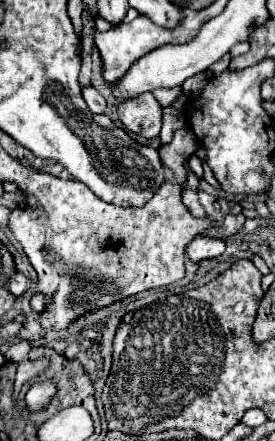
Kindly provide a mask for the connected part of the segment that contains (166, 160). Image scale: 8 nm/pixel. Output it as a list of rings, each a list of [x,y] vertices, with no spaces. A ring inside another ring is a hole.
[[[188,128],[178,130],[174,134],[174,140],[168,146],[160,146],[158,148],[160,158],[162,158],[162,164],[174,172],[180,188],[186,186],[186,168],[184,168],[184,162],[196,150],[198,150],[198,142],[196,142],[194,134]]]

